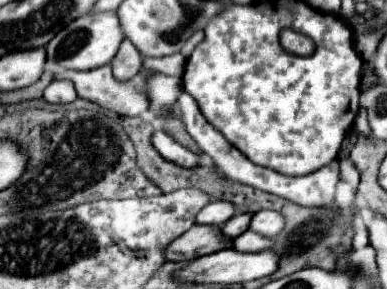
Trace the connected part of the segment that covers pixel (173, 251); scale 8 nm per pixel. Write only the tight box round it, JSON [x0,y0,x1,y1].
[167,225,233,261]

